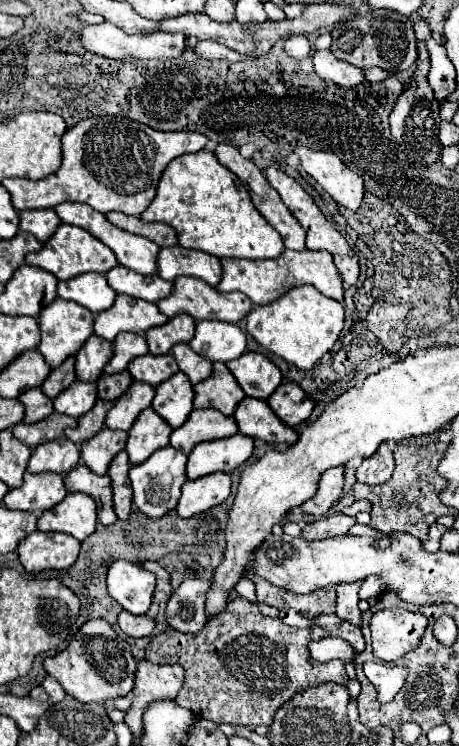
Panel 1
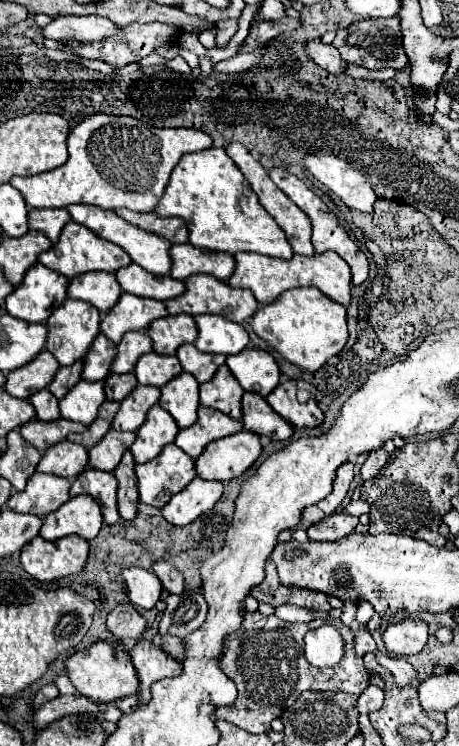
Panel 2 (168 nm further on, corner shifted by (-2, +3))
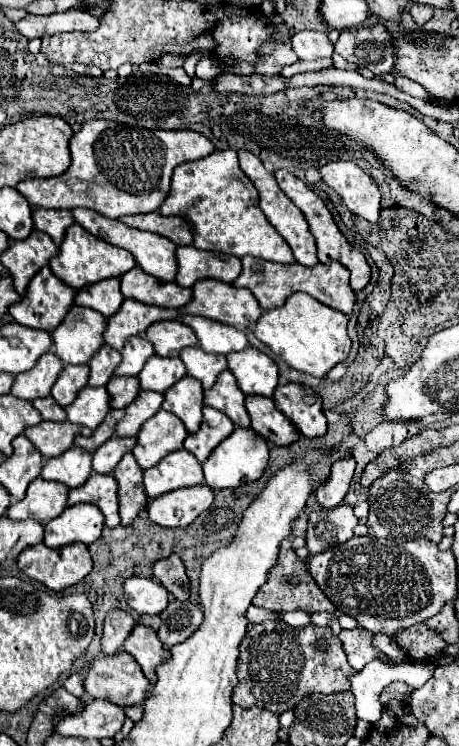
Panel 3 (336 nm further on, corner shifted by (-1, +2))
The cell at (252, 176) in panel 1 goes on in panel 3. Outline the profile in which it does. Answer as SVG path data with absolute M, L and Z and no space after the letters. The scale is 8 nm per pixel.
M239 151L239 165L241 165L243 173L253 181L255 189L259 191L259 207L261 207L261 211L265 213L265 217L269 219L269 223L277 229L277 233L289 243L289 247L291 247L291 251L293 251L297 263L301 263L301 265L305 265L305 267L317 265L319 259L317 259L315 239L313 239L313 235L311 235L311 231L309 231L309 227L307 227L307 221L305 221L305 217L301 215L301 211L293 205L293 201L289 201L289 197L279 189L275 177L263 167L261 161L259 161L253 153L249 153L249 151Z

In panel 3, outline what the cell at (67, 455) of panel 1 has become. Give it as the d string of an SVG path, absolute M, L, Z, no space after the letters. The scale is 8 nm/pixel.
M71 447L63 455L47 459L45 467L41 471L41 477L47 481L63 483L69 489L75 489L75 487L83 485L91 473L93 473L91 453L81 447Z

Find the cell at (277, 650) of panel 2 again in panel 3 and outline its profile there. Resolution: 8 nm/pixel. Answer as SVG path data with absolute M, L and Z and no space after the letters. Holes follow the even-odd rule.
M265 621L265 623L249 623L247 633L241 641L241 655L239 655L239 665L237 665L237 677L239 685L233 691L233 703L239 707L263 707L269 709L277 715L281 715L287 709L295 709L295 705L311 695L311 693L341 693L349 689L349 675L355 671L349 667L341 641L331 633L329 627L317 627L309 625L303 629L295 629L287 623L275 623L275 621ZM319 643L325 643L327 649L319 651ZM259 691L259 695L255 695Z

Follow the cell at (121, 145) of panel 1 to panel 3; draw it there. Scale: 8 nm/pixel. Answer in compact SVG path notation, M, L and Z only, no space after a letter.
M91 119L83 123L81 131L77 131L71 137L71 167L59 175L49 179L25 179L21 185L17 185L17 191L31 203L31 207L45 207L45 209L77 209L87 207L93 209L109 219L119 219L123 215L139 215L139 213L153 213L157 211L167 193L173 169L187 161L197 161L215 151L213 143L205 139L205 135L189 129L179 131L161 131L161 129L141 129L133 125L113 123L113 121L101 121Z

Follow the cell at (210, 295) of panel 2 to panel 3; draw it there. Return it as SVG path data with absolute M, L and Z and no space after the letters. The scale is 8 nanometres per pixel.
M203 279L193 285L193 301L187 303L185 307L181 307L179 313L181 315L199 315L199 317L207 317L207 319L213 319L213 321L219 321L225 325L233 325L237 329L247 329L249 325L257 323L257 319L261 317L261 307L249 289L239 289L225 281Z

